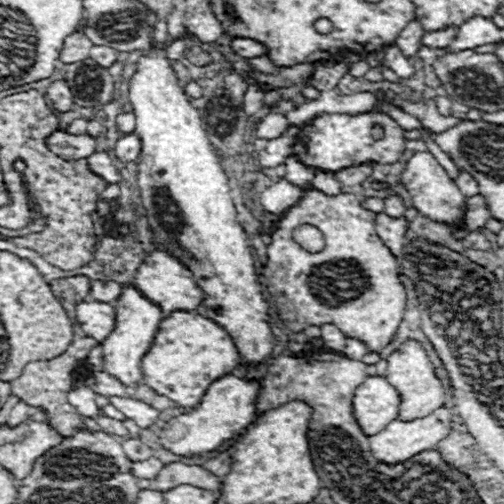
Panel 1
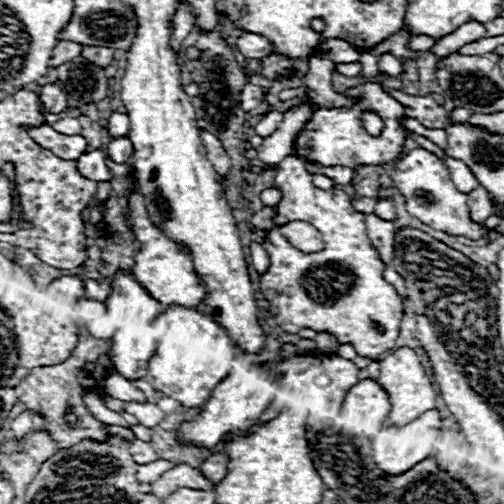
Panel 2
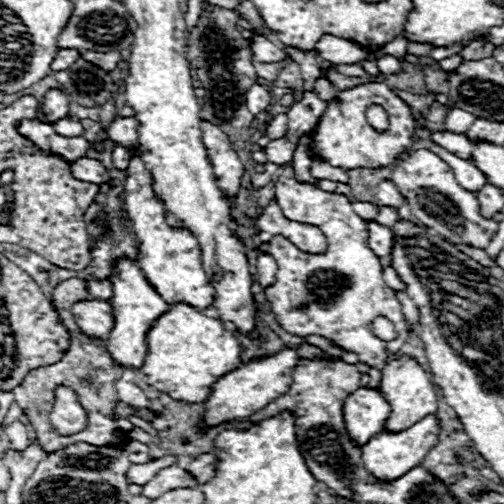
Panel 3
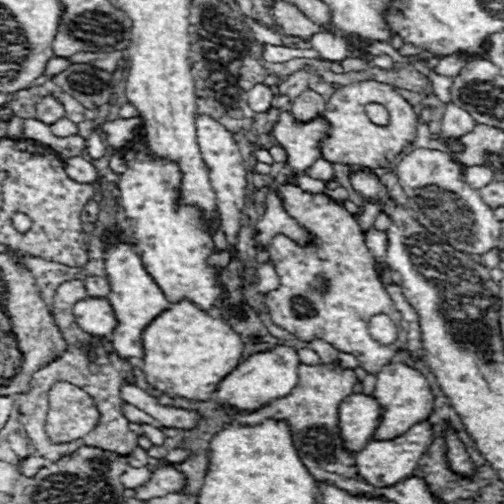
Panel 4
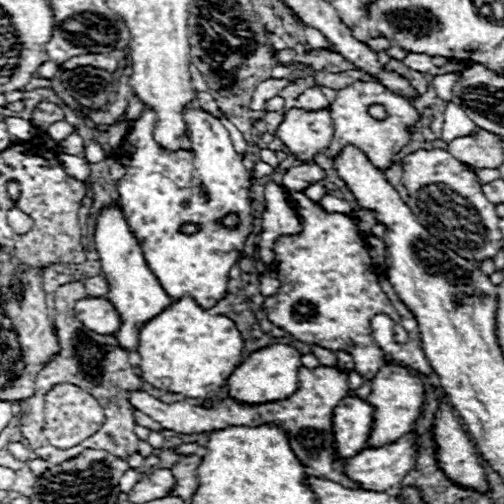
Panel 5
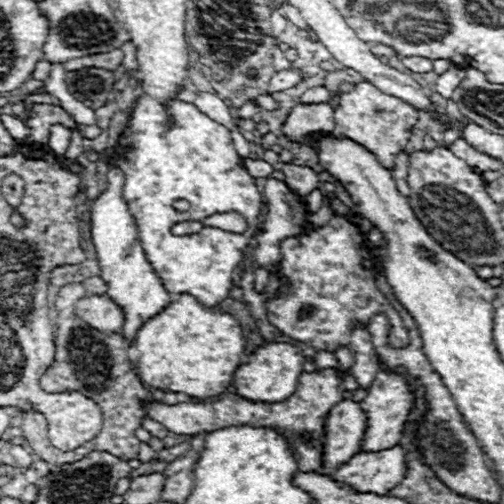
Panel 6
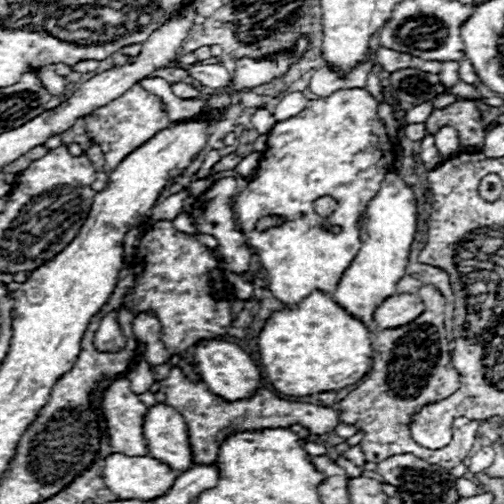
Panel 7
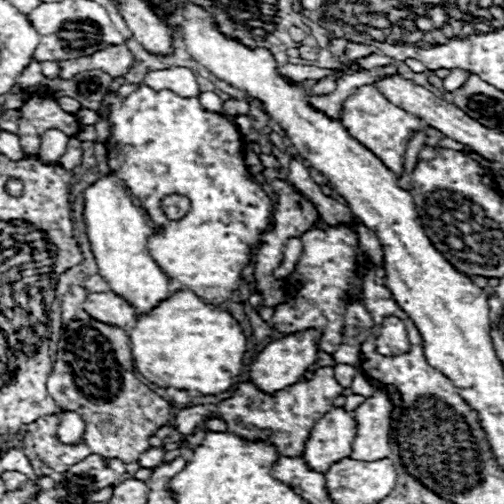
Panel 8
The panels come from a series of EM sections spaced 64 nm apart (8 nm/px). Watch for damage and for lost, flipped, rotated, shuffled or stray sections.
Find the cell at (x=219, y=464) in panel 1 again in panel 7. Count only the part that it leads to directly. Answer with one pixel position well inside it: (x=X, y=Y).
(x=333, y=493)

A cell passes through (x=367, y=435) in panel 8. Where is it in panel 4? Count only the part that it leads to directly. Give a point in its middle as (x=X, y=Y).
(x=404, y=393)

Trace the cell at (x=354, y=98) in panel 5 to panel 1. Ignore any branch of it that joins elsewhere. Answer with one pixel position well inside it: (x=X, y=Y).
(x=332, y=142)

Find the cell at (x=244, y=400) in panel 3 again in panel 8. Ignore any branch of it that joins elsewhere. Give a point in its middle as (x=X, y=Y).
(x=280, y=364)

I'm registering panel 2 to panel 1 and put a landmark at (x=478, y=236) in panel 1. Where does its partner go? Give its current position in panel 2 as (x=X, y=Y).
(x=473, y=234)

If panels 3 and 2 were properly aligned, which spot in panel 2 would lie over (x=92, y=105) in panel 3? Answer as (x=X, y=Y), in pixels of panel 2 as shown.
(x=87, y=103)

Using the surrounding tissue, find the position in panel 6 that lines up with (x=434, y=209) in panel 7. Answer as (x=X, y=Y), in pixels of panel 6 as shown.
(x=69, y=209)

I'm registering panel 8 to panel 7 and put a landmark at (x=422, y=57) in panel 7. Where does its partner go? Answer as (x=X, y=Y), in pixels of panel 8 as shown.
(x=81, y=57)

